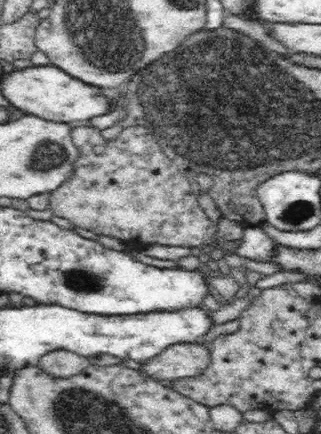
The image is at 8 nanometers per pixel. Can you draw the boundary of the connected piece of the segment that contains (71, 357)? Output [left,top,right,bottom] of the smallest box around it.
[39,350,93,378]

